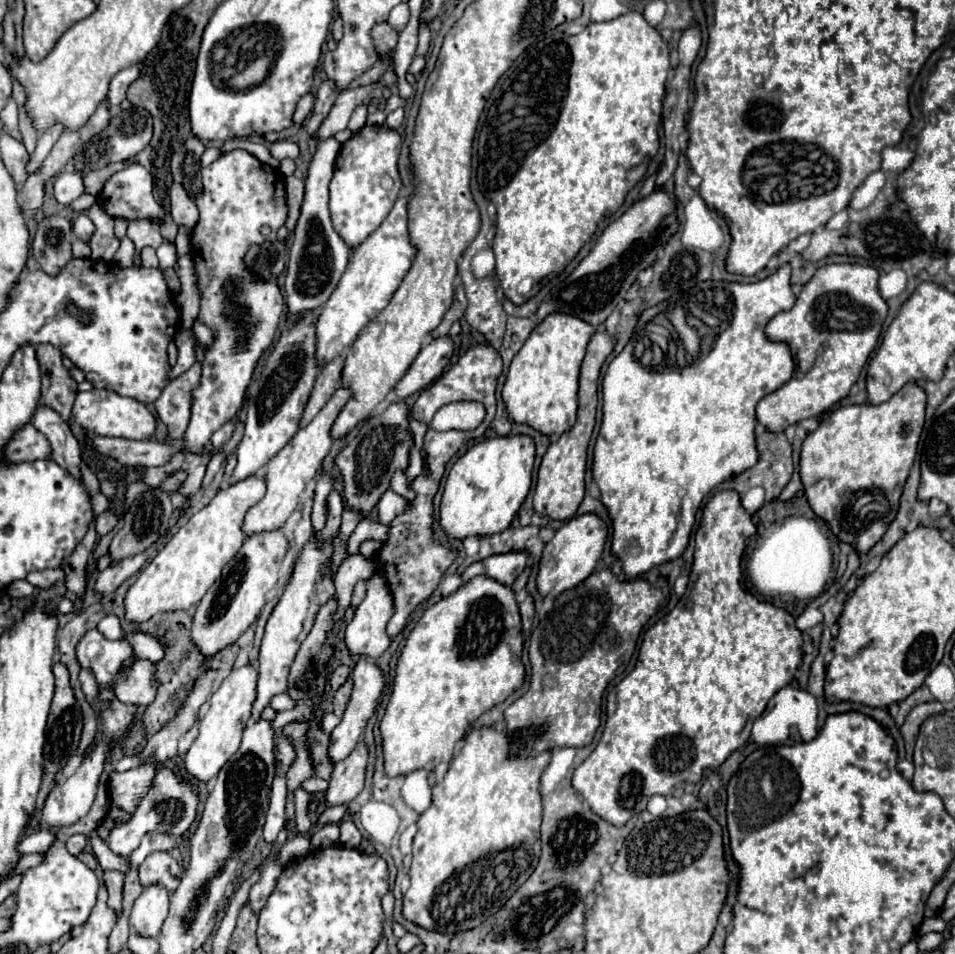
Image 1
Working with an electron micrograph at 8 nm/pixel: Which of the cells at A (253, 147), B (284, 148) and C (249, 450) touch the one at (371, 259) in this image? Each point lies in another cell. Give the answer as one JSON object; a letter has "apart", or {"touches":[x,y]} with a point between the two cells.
{"A":"apart","B":"apart","C":{"touches":[316,339]}}

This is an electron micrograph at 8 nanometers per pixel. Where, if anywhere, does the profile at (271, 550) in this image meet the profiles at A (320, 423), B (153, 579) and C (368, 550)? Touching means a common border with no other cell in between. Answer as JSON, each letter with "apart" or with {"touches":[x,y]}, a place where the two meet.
{"A":{"touches":[263,531]},"B":{"touches":[220,574]},"C":"apart"}

